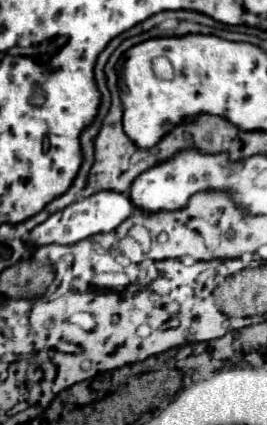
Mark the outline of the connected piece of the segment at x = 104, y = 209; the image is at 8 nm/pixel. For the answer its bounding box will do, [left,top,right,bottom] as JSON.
[26,191,134,247]

